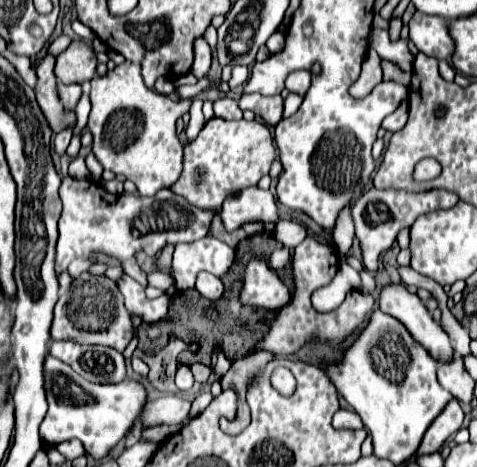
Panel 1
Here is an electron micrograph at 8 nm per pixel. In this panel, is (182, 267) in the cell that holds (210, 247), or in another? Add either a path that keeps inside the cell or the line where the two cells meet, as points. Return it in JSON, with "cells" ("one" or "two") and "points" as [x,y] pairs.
{"cells":"one","points":[[204,252]]}

